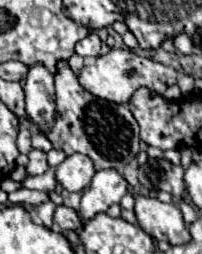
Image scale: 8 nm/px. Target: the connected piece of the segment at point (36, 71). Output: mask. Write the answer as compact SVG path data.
M35 64L29 68L25 76L25 110L31 122L35 124L35 130L39 134L47 134L47 128L55 124L55 86L53 86L53 74L41 66Z

